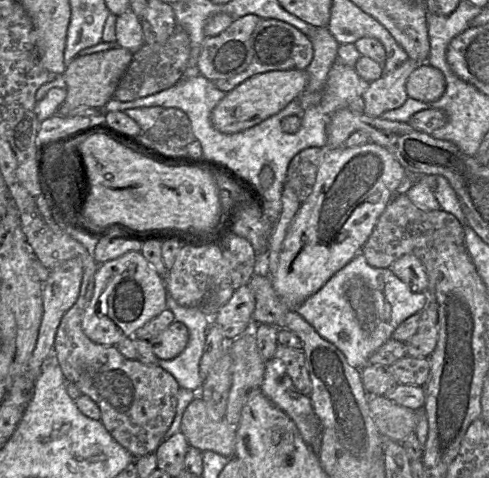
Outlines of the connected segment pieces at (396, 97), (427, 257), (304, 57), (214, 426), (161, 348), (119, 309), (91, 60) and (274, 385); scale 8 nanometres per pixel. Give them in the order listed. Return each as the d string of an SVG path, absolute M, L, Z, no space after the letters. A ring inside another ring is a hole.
M408 58L393 71L371 82L362 95L365 103L364 113L381 117L384 112L401 107L408 99L406 82L419 65L420 62Z
M406 194L395 195L361 251L368 264L375 268L389 268L406 254L416 256L425 267L428 276L426 294L432 299L437 282L437 257L447 245L465 245L464 226L465 223L443 209L424 211L416 207Z
M261 18L251 35L251 47L252 59L246 70L231 78L215 81L219 90L227 93L247 79L269 71L306 70L314 55L309 37L294 26L273 18Z
M197 395L183 413L180 431L191 447L230 458L235 456L236 427L225 418L212 419L205 401Z
M174 321L156 337L149 340L156 357L171 360L181 354L189 340L188 328L182 322Z
M130 251L116 259L98 264L94 292L84 311L81 327L94 343L116 346L126 338L136 339L135 331L166 308L164 279L140 251Z
M122 47L106 51L76 56L67 66L64 75L67 96L56 114L69 116L72 110L79 106L104 109L104 106L114 98L117 85L132 61L133 53Z
M274 357L265 362L260 389L295 423L306 444L311 446L316 437L322 434L323 428L315 415L310 397L296 390L280 359Z

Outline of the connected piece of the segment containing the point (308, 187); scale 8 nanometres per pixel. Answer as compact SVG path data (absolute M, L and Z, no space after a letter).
M309 147L297 153L287 169L287 183L295 191L300 203L311 194L325 148Z

